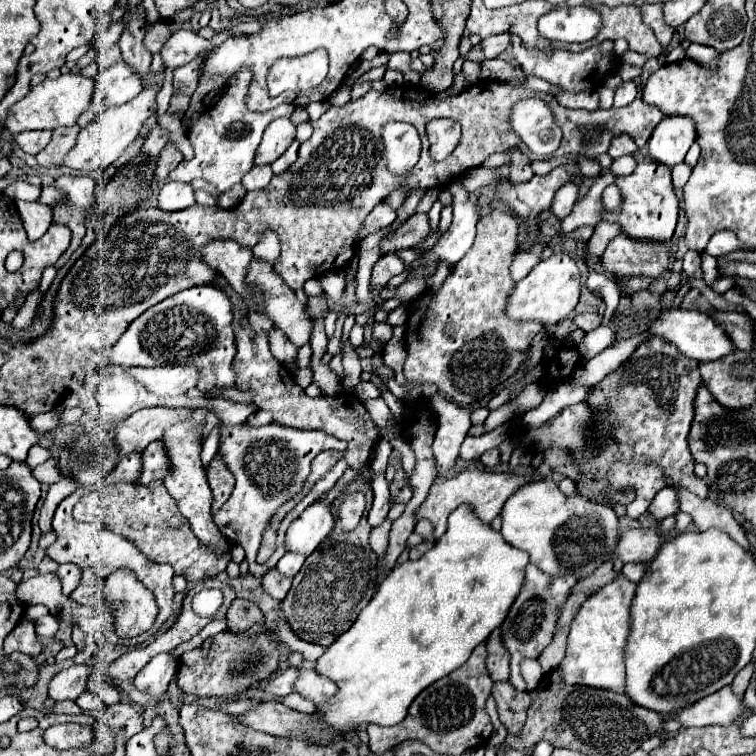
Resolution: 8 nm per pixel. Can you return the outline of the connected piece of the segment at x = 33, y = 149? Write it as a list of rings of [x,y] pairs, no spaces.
[[[22,131],[16,135],[16,143],[24,153],[36,155],[50,143],[52,131]]]

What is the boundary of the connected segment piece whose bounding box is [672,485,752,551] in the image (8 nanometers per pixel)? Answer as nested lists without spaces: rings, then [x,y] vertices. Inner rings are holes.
[[[672,485],[672,487],[676,489],[678,499],[680,499],[680,511],[692,515],[698,531],[706,531],[710,527],[716,527],[716,529],[728,533],[738,545],[752,551],[750,543],[746,541],[742,525],[732,517],[730,509],[726,509],[724,505],[716,505],[710,499],[698,499],[694,493],[690,493],[688,489],[684,489],[680,485]]]

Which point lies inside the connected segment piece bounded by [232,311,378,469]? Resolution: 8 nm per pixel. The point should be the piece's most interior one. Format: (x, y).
(256, 369)

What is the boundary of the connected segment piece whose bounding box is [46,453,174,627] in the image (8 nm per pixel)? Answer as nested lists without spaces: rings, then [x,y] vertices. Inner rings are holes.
[[[130,453],[126,457],[120,457],[120,461],[116,463],[116,467],[104,477],[102,483],[96,483],[96,485],[84,485],[84,487],[78,487],[72,495],[68,495],[66,499],[60,501],[60,505],[56,507],[56,513],[54,513],[54,521],[52,521],[52,529],[56,531],[58,539],[56,543],[52,543],[46,553],[56,561],[56,563],[76,563],[80,569],[82,569],[82,579],[80,579],[80,585],[72,591],[72,599],[76,603],[84,603],[88,607],[94,607],[96,605],[104,611],[104,585],[106,585],[106,579],[110,573],[114,573],[116,569],[120,567],[126,567],[130,571],[136,573],[136,577],[154,593],[156,597],[156,603],[158,603],[158,619],[154,623],[154,627],[164,627],[166,621],[172,617],[172,607],[174,607],[174,587],[172,587],[172,577],[174,577],[174,569],[170,565],[160,565],[160,563],[154,563],[150,561],[146,555],[142,555],[130,541],[126,541],[124,537],[118,537],[114,533],[110,533],[106,529],[106,525],[98,525],[98,523],[78,523],[72,519],[72,505],[78,503],[78,499],[88,493],[88,491],[94,491],[94,489],[100,489],[104,485],[110,485],[110,483],[120,483],[120,481],[128,481],[128,483],[136,483],[138,479],[138,469],[140,469],[140,453]]]

